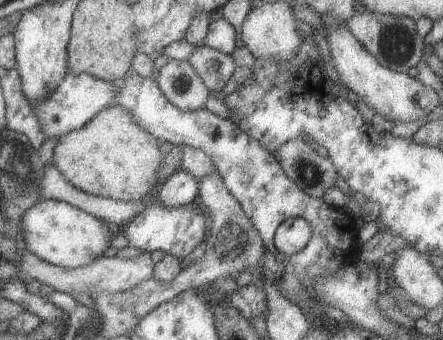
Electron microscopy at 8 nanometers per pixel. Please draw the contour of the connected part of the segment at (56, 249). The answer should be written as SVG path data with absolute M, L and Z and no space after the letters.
M44 199L38 202L24 214L22 224L24 224L24 238L28 242L26 247L30 252L34 252L46 262L68 269L89 265L104 256L104 249L110 246L116 229L102 222L100 218L68 202L56 199Z

